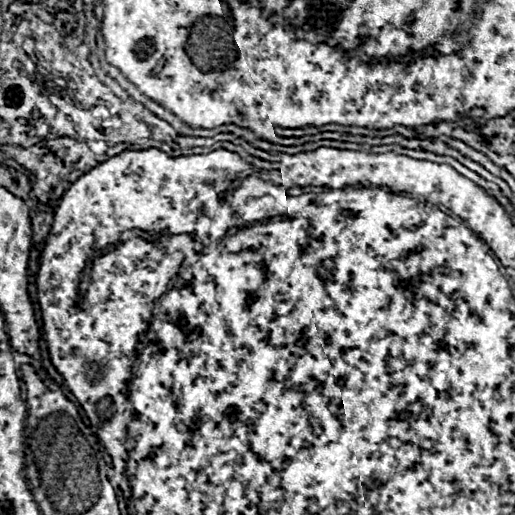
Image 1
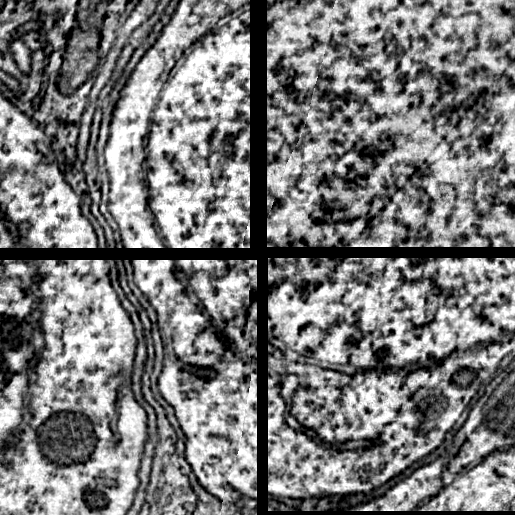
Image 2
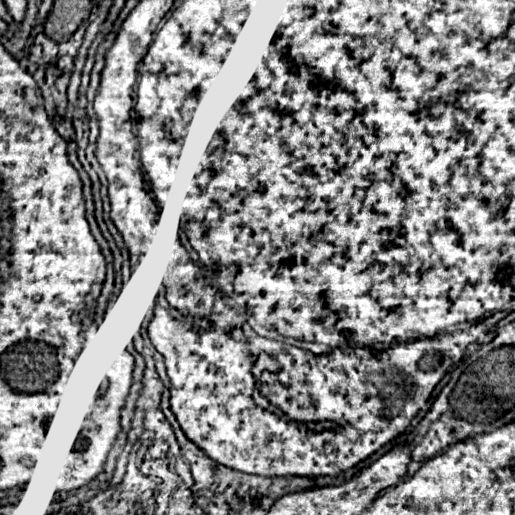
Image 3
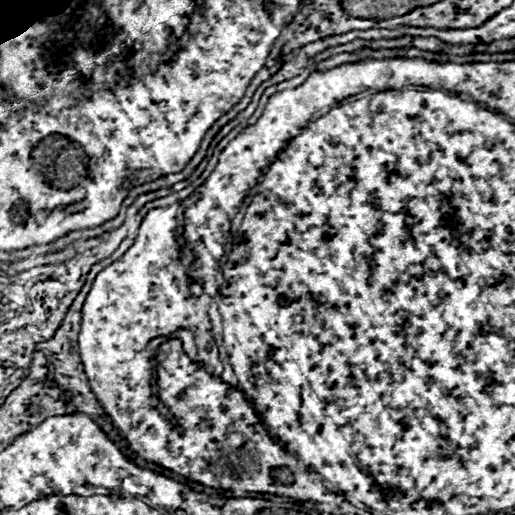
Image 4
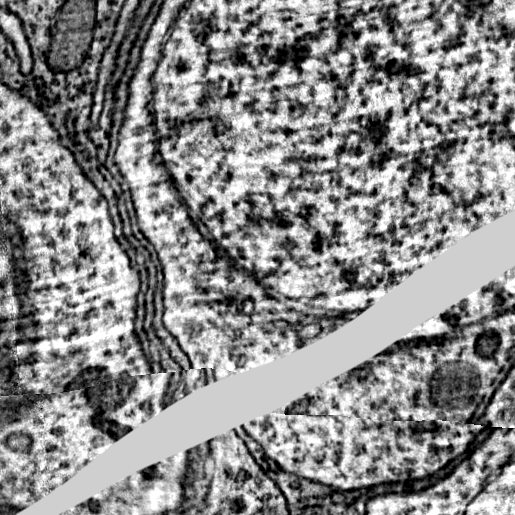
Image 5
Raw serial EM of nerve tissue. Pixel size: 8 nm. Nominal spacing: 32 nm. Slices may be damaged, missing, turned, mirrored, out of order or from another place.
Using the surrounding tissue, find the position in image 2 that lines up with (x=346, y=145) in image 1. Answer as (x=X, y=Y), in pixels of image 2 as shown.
(x=128, y=265)

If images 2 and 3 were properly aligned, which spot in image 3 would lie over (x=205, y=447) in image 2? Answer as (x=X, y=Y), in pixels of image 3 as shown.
(x=192, y=397)

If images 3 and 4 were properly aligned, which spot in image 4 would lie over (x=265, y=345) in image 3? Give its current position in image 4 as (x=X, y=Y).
(x=203, y=326)

